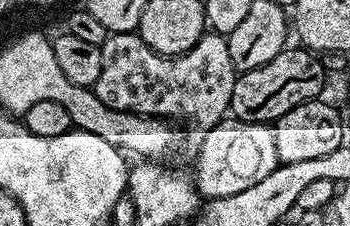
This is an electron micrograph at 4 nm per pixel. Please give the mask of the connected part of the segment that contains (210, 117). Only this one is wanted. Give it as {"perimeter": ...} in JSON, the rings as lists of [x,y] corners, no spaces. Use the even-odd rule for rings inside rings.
{"perimeter":[[[207,31],[199,38],[194,48],[178,56],[162,56],[153,52],[137,32],[116,32],[107,35],[101,45],[100,78],[94,83],[93,90],[100,102],[104,102],[109,108],[138,112],[141,116],[156,116],[171,122],[186,120],[187,126],[195,128],[198,134],[209,131],[230,112],[236,73],[232,66],[232,54],[228,54],[226,37]]]}

